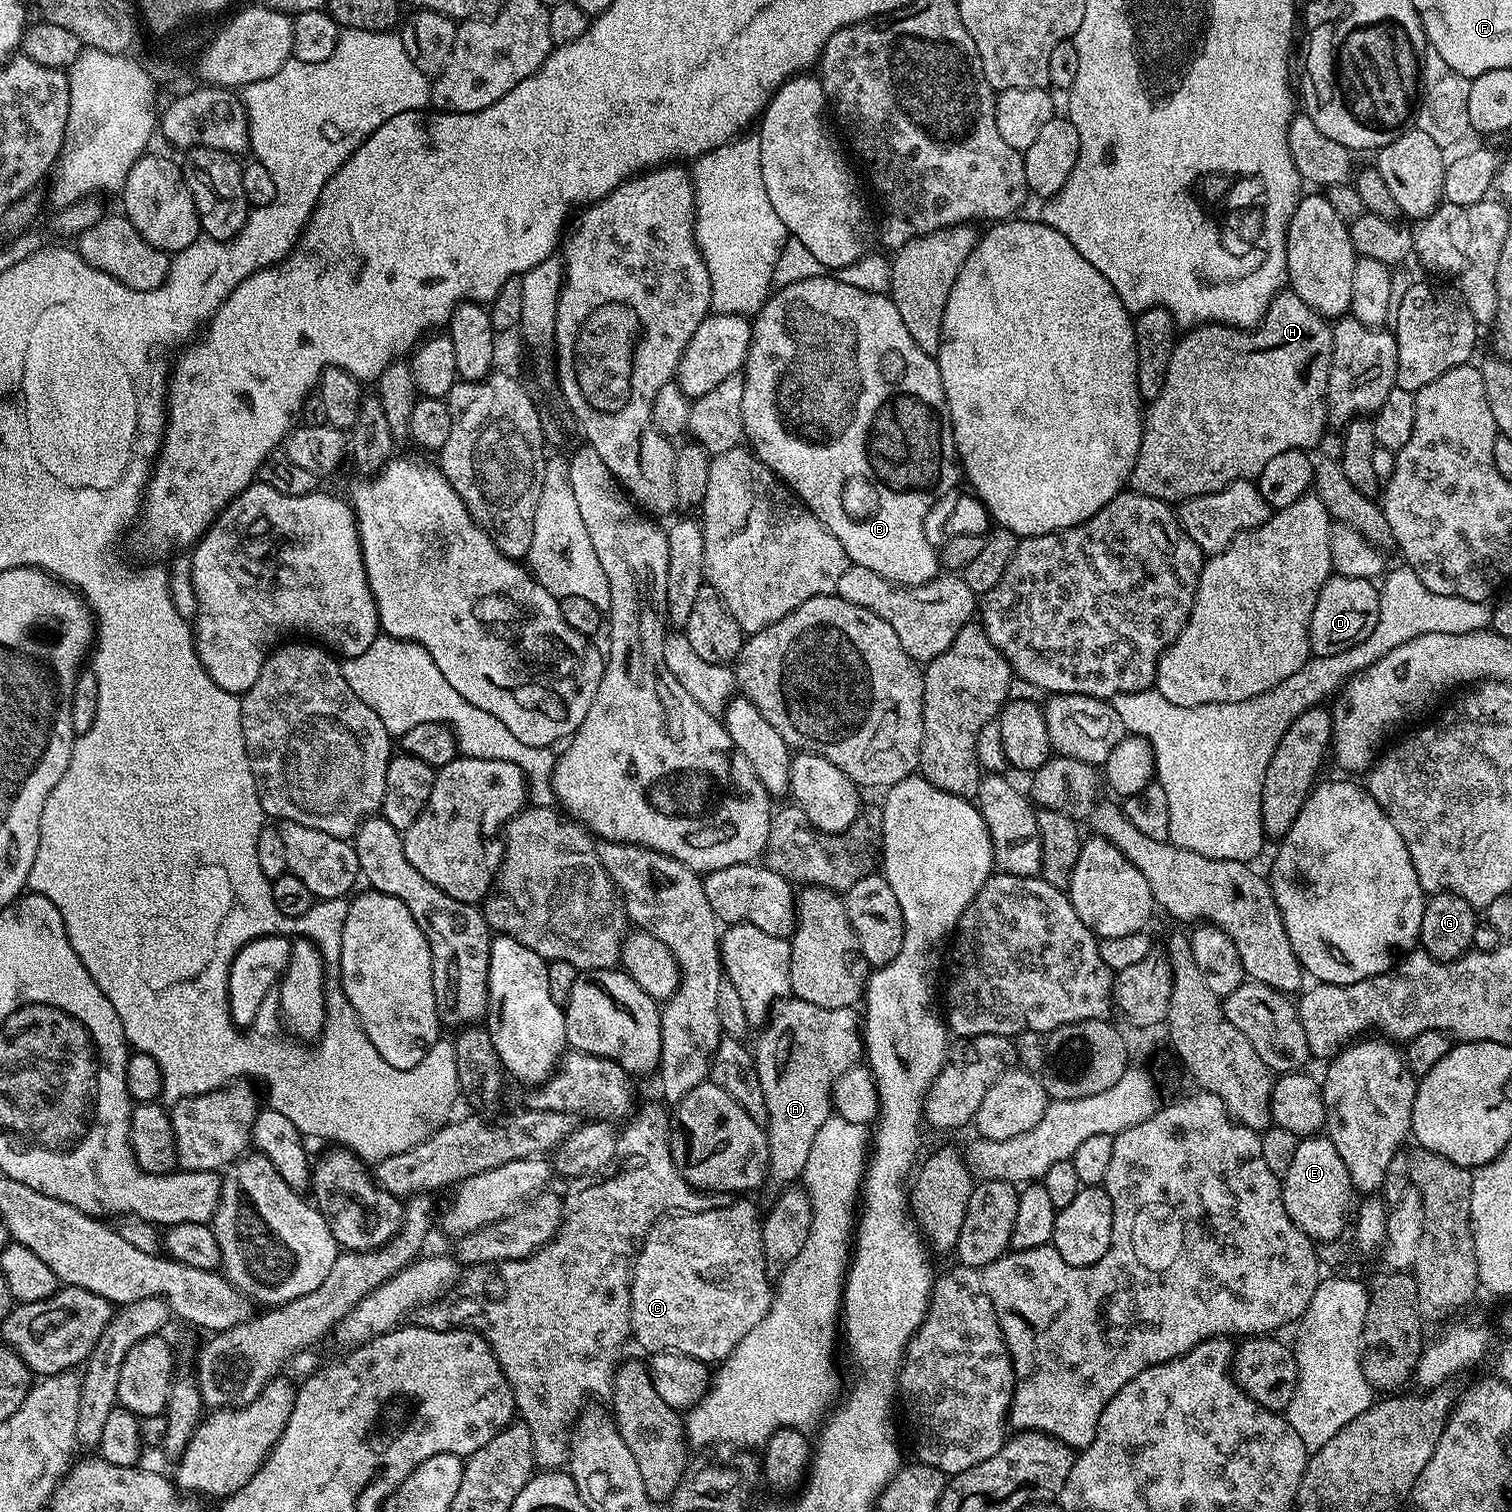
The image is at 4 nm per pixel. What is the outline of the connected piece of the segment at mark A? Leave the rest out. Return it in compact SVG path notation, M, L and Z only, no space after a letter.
M783 998L772 1005L772 1011L759 1032L760 1037L754 1043L754 1055L768 1111L768 1180L776 1190L780 1190L803 1177L806 1158L810 1158L810 1146L814 1146L818 1130L822 1130L834 1112L832 1085L846 1069L859 1061L856 1059L861 1059L862 1020L855 1007L823 1008L814 1006L814 1002Z

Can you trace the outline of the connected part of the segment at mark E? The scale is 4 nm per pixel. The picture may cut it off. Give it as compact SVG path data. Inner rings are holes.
M1327 1135L1305 1136L1297 1143L1290 1170L1286 1170L1280 1189L1286 1214L1290 1214L1294 1226L1298 1226L1298 1230L1302 1230L1313 1242L1337 1239L1344 1223L1347 1220L1349 1223L1354 1197L1350 1170L1346 1170L1338 1150L1334 1150L1334 1142L1330 1142Z

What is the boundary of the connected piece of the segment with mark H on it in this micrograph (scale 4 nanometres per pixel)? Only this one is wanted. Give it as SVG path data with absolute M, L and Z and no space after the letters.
M1290 290L1277 292L1264 314L1263 320L1255 328L1232 328L1228 324L1197 324L1187 329L1177 339L1174 350L1170 354L1170 366L1166 366L1166 382L1162 386L1162 394L1147 405L1143 413L1144 433L1138 450L1138 458L1134 462L1134 470L1130 481L1133 492L1141 492L1155 500L1165 502L1183 502L1193 500L1195 496L1205 496L1211 492L1220 492L1235 480L1255 481L1260 471L1274 458L1274 454L1282 454L1286 450L1312 450L1312 447L1324 436L1324 428L1328 422L1328 375L1332 365L1332 324L1325 317L1318 315L1298 294Z

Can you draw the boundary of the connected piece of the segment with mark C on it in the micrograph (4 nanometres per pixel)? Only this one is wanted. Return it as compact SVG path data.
M736 1198L733 1200L736 1200L733 1204L731 1201L725 1203L722 1208L707 1208L704 1212L682 1212L665 1215L657 1220L653 1224L652 1229L649 1230L648 1236L645 1238L639 1252L637 1252L634 1261L636 1277L631 1277L630 1280L632 1286L631 1335L634 1337L634 1340L637 1340L645 1348L645 1353L677 1352L683 1356L692 1356L695 1360L719 1362L731 1354L734 1346L738 1346L738 1342L742 1342L742 1338L746 1338L746 1334L750 1334L750 1330L754 1330L754 1326L758 1326L758 1322L762 1322L762 1318L766 1318L766 1314L772 1305L774 1284L769 1277L766 1270L766 1262L764 1261L764 1247L762 1246L762 1234L760 1233L762 1212L759 1212L748 1201L748 1198Z

